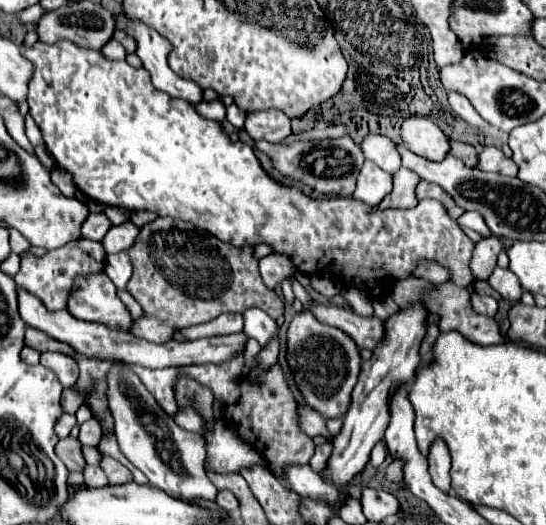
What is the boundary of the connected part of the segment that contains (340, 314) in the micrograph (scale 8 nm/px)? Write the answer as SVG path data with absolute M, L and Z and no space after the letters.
M311 300L309 312L321 324L335 326L335 328L343 330L345 334L349 334L359 348L369 348L371 350L371 348L375 348L375 344L383 336L383 322L377 316L363 318L363 316L357 316L349 308L335 306L335 304L321 304L317 300Z

